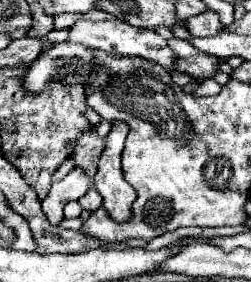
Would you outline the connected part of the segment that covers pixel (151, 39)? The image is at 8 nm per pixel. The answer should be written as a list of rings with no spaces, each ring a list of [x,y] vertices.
[[[79,18],[71,28],[69,28],[69,42],[81,42],[89,48],[95,50],[105,50],[111,54],[123,54],[123,56],[141,56],[153,62],[159,62],[161,66],[165,66],[169,72],[173,72],[173,52],[169,50],[169,46],[165,46],[165,38],[159,36],[153,30],[145,30],[145,28],[133,28],[131,24],[123,22],[123,20],[103,20],[103,22],[93,22],[87,18]]]

